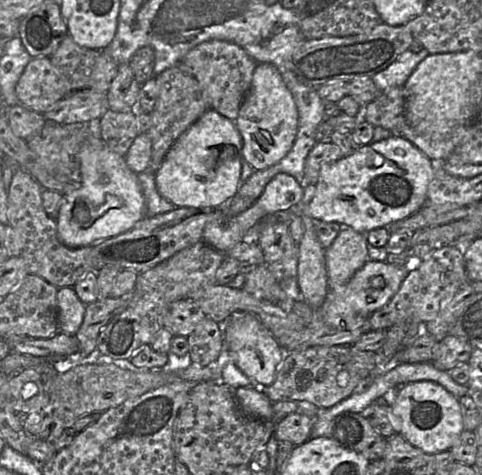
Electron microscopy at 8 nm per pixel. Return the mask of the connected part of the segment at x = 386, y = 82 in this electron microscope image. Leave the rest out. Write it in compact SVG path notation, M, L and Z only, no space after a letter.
M423 48L418 53L407 49L400 54L386 69L371 77L375 86L381 91L389 91L394 87L403 87L418 64L429 55Z

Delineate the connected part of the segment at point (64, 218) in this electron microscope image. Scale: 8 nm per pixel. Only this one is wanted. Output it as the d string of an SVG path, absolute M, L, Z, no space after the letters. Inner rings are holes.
M88 136L88 138L81 144L81 147L78 152L78 160L79 160L79 167L80 167L80 174L81 174L81 186L65 195L63 195L63 203L59 209L59 214L57 217L57 233L60 241L71 248L78 248L78 247L85 247L90 246L93 243L101 242L105 239L115 237L119 234L122 234L129 229L131 229L138 221L146 217L146 202L142 192L142 187L138 180L138 176L135 172L133 172L126 164L125 156L121 156L116 152L112 151L102 140L102 138L96 138L95 136ZM103 176L108 177L107 182L102 182Z

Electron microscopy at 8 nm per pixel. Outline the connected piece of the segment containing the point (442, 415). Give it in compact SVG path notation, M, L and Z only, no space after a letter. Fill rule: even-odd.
M432 381L410 382L399 387L389 407L389 420L395 433L427 454L450 450L464 431L459 400Z

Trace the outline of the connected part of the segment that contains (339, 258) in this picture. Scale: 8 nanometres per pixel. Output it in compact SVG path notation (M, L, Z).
M341 225L341 230L332 244L325 248L328 290L348 282L370 260L365 234L348 225Z

